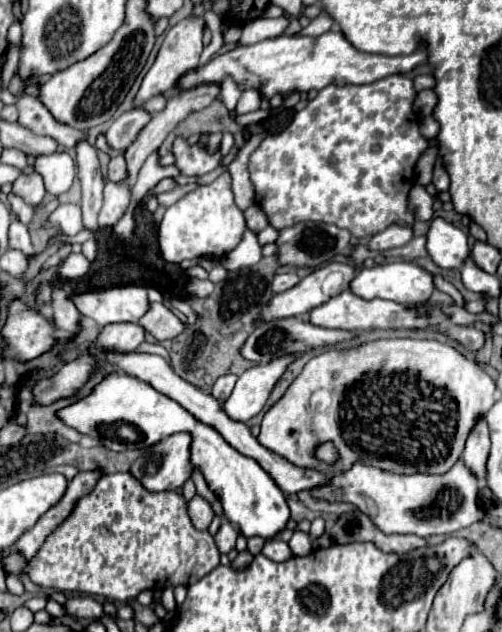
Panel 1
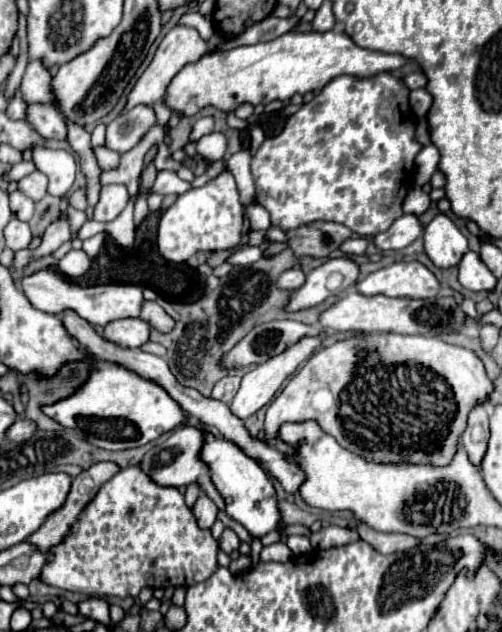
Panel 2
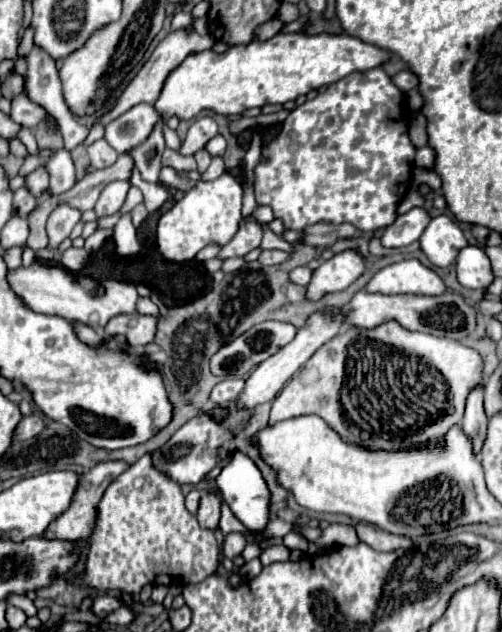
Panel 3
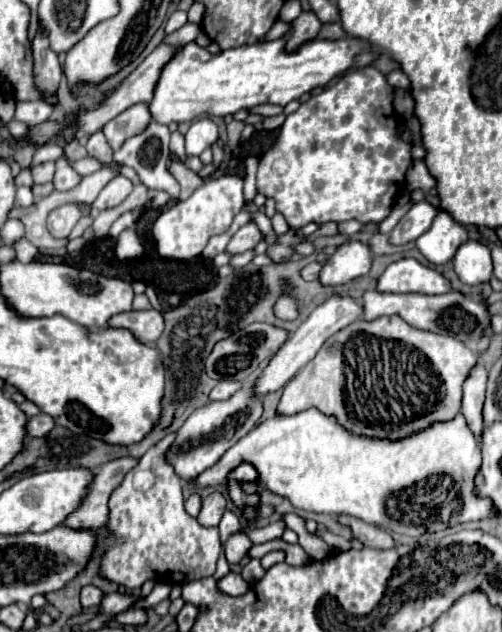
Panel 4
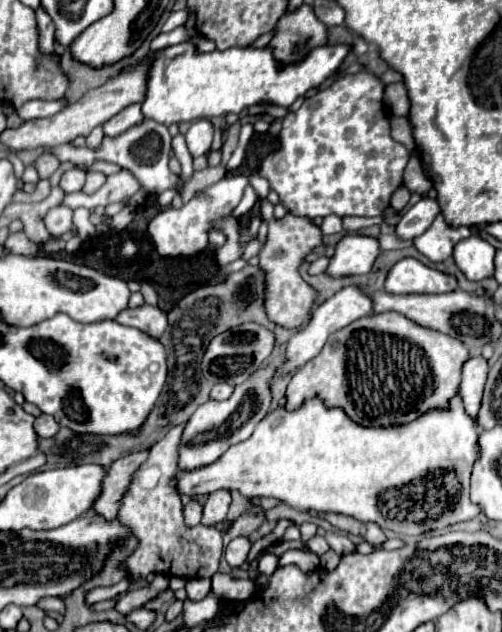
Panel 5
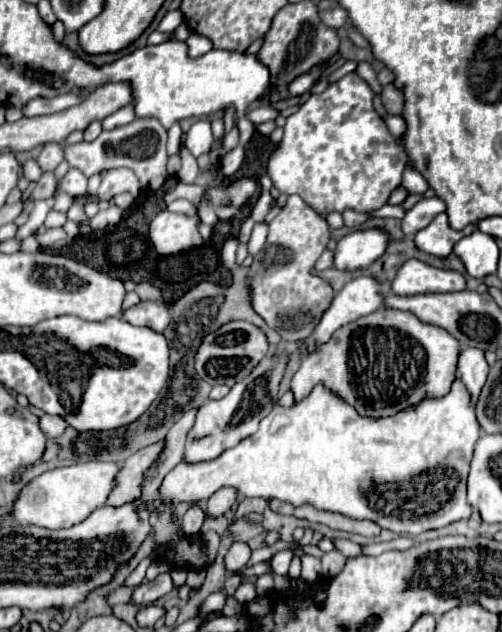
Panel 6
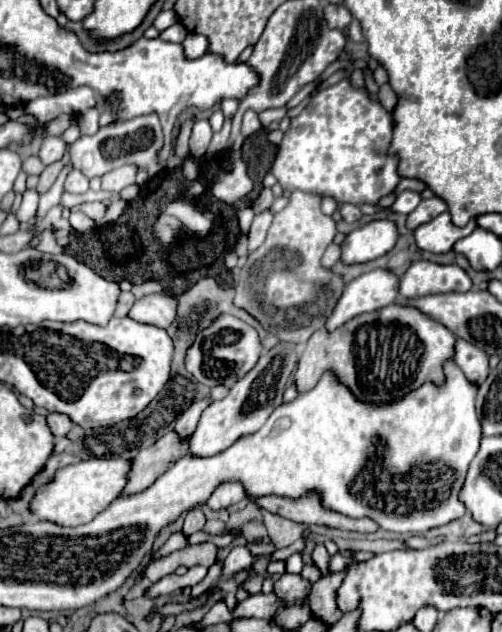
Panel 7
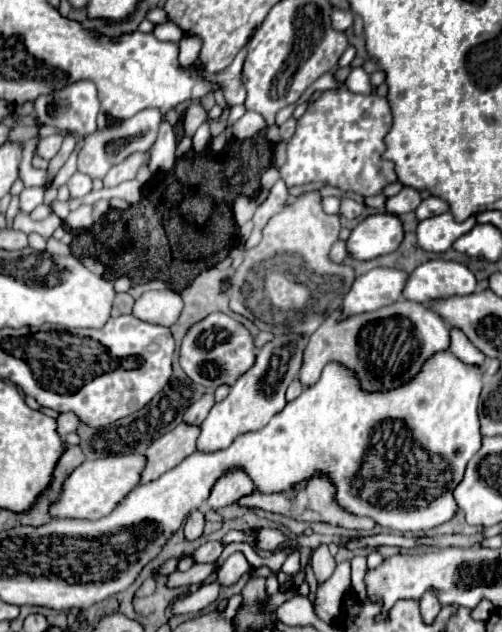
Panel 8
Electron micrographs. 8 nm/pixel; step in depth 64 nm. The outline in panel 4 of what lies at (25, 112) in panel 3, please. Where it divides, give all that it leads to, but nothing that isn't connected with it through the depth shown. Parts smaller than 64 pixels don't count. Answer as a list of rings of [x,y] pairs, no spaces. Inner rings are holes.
[[[36,100],[36,102],[20,102],[16,104],[16,114],[14,118],[24,122],[26,126],[34,126],[40,124],[44,120],[48,120],[54,112],[54,104],[48,104],[44,100]]]

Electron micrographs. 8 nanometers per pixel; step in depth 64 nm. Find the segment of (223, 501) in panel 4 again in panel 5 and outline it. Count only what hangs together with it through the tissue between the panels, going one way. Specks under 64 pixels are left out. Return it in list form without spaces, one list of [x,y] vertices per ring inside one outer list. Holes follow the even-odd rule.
[[[216,490],[208,496],[208,502],[204,504],[204,516],[202,516],[202,524],[204,526],[214,526],[216,522],[226,518],[226,512],[230,508],[232,496],[228,490]]]

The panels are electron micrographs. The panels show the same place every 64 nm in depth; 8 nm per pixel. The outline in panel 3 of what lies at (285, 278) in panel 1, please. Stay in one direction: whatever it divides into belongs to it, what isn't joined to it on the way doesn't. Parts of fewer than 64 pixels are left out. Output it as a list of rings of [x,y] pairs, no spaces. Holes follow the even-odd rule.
[[[300,266],[300,268],[294,268],[292,272],[290,272],[290,280],[292,282],[296,282],[296,284],[308,284],[310,280],[312,280],[312,268],[308,268],[308,266]]]

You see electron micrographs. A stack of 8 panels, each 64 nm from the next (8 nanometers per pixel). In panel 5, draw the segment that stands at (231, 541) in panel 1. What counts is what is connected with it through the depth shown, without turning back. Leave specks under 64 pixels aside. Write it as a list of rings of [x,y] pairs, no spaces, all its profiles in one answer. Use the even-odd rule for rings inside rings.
[[[240,536],[228,544],[224,558],[230,564],[230,568],[240,568],[248,560],[248,552],[250,552],[250,540]]]

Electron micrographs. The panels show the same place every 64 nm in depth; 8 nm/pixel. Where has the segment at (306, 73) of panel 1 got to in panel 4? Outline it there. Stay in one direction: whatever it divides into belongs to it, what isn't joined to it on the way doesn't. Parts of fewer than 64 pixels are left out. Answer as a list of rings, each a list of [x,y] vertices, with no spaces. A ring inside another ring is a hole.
[[[284,38],[274,42],[256,42],[222,50],[218,54],[210,54],[196,42],[188,42],[160,72],[160,80],[156,82],[154,96],[148,104],[152,120],[158,124],[190,122],[202,114],[226,116],[258,104],[286,106],[302,94],[326,86],[334,76],[350,68],[368,66],[376,58],[376,54],[368,50],[368,42],[360,38],[318,38],[302,44],[302,48],[292,54],[284,52],[284,42]]]

